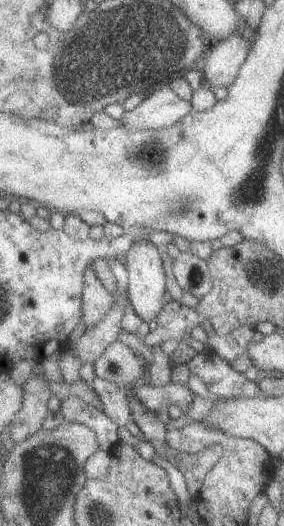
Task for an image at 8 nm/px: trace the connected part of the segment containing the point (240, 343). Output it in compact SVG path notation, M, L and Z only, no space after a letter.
M248 324L225 336L216 333L214 337L208 337L206 344L211 351L231 363L247 353L250 344L254 342L254 335L256 326Z

